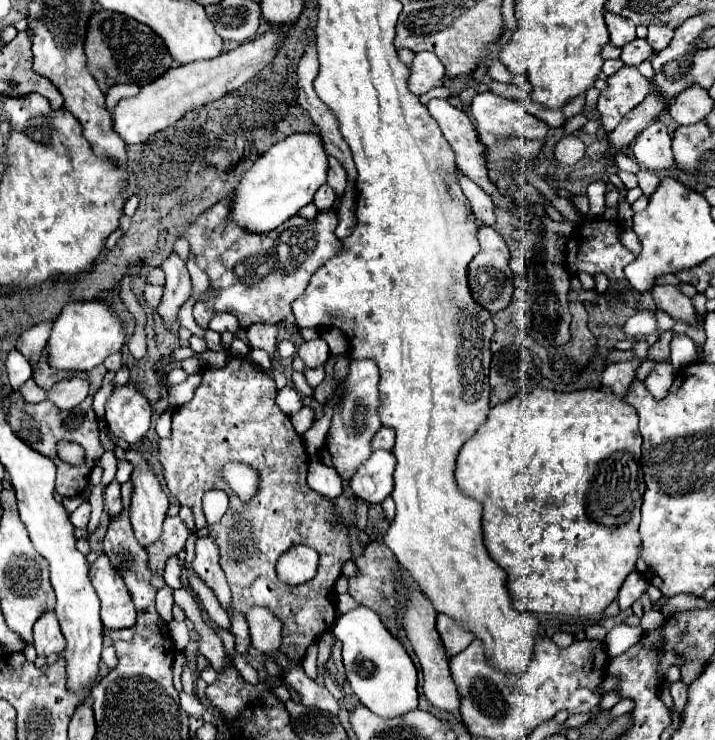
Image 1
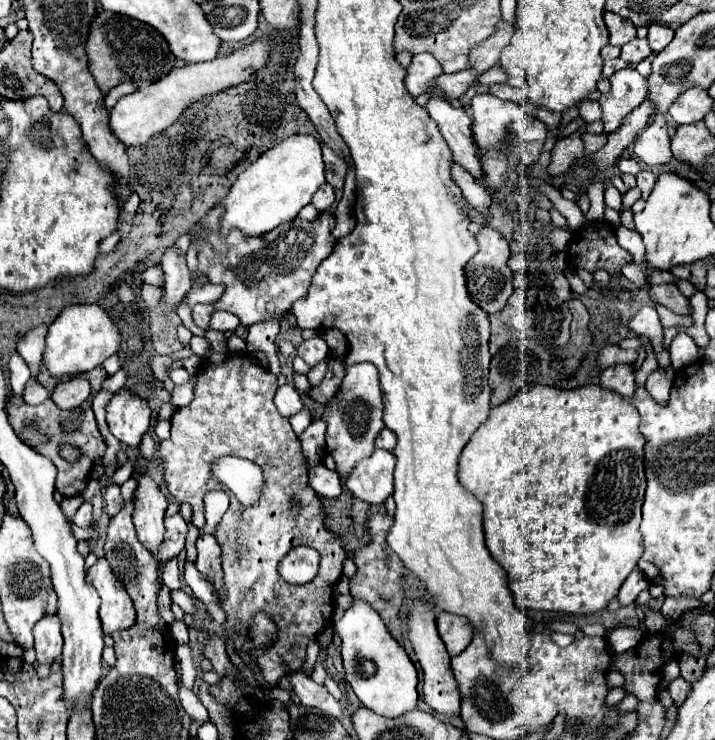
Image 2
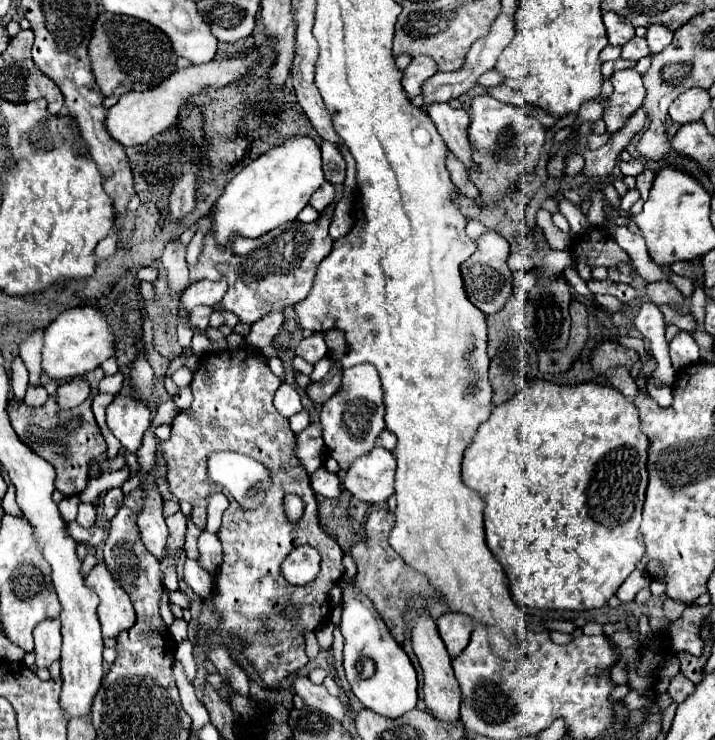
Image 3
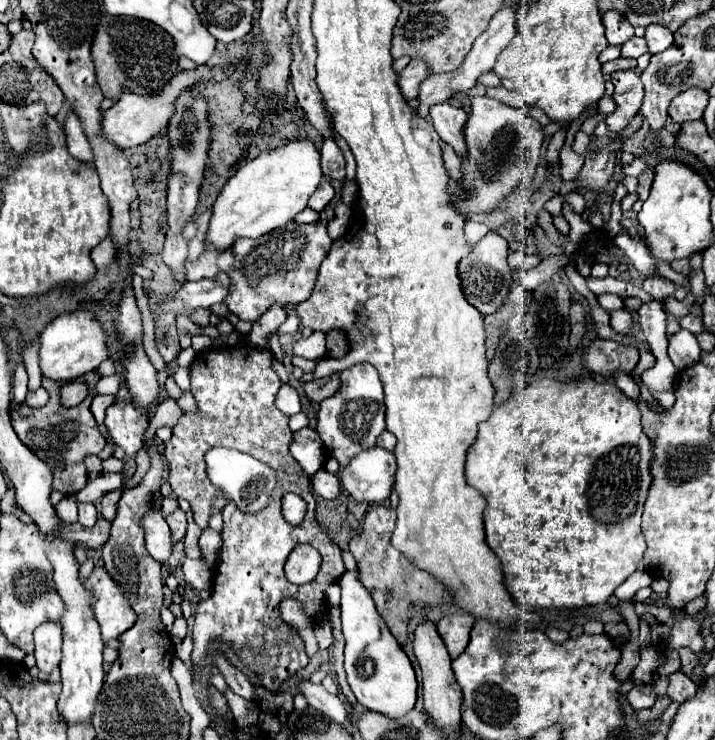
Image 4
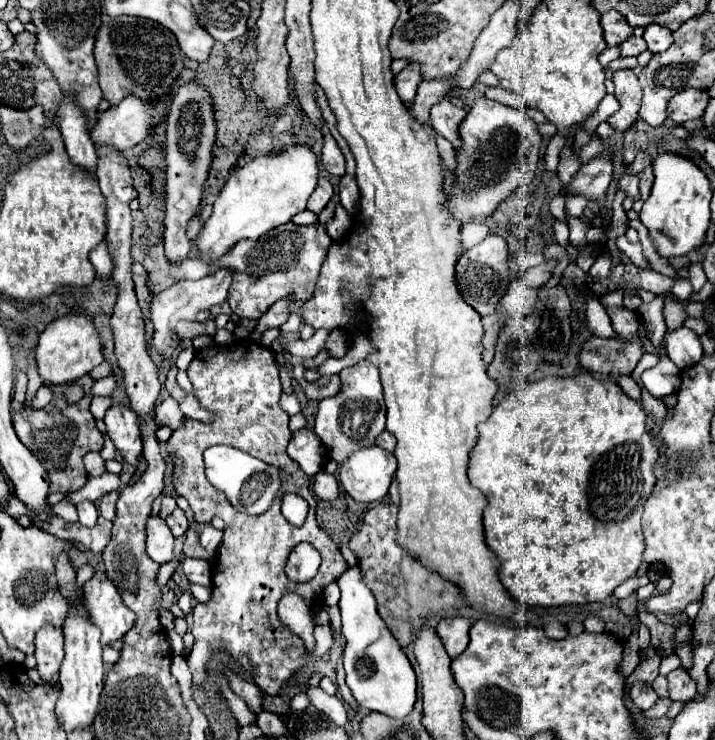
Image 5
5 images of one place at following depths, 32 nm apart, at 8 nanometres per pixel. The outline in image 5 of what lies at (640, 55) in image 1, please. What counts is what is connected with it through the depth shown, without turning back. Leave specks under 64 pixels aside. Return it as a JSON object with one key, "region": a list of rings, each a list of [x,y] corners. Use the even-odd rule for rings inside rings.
{"region":[[[630,36],[628,40],[624,40],[624,44],[620,44],[620,50],[622,50],[622,56],[638,56],[640,52],[646,50],[646,42],[642,38]]]}

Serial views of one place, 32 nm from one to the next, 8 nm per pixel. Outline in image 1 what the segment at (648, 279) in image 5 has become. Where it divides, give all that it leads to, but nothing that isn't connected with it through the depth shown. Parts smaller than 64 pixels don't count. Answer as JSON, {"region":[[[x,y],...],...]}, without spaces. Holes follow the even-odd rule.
{"region":[[[654,286],[650,294],[656,302],[656,308],[666,310],[670,316],[682,322],[696,324],[696,312],[694,312],[690,298],[684,296],[676,286]]]}

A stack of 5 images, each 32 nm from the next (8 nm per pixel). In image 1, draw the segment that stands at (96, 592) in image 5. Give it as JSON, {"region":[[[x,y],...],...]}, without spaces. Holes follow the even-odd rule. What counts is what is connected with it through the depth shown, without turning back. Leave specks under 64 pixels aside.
{"region":[[[106,554],[98,556],[98,560],[90,566],[90,582],[94,584],[98,598],[102,602],[100,606],[100,618],[106,630],[120,630],[120,628],[130,628],[136,622],[136,610],[134,610],[134,602],[126,590],[126,584],[120,576],[116,576],[116,570],[110,566]]]}

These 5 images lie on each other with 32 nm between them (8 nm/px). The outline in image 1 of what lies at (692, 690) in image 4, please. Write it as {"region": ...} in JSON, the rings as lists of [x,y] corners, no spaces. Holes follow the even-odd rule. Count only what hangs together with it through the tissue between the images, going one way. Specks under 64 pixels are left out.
{"region":[[[682,680],[672,682],[672,684],[670,684],[670,694],[672,694],[672,698],[674,698],[674,710],[676,710],[676,712],[680,712],[680,710],[684,708],[684,704],[686,704],[688,686],[686,686]]]}

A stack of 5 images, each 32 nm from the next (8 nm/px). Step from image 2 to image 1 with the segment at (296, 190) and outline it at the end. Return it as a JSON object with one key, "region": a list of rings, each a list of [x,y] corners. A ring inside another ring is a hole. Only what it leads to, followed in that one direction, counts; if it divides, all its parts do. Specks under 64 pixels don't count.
{"region":[[[292,134],[274,144],[236,184],[230,196],[228,222],[238,224],[246,232],[270,232],[282,222],[298,214],[300,208],[312,202],[316,190],[326,182],[326,152],[318,134]]]}

